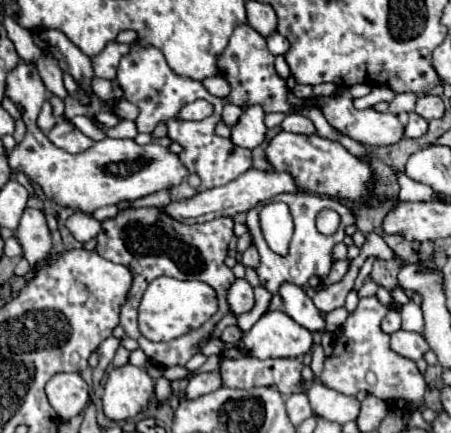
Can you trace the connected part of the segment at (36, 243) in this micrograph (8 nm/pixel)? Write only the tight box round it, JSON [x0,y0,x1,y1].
[16,209,52,271]

